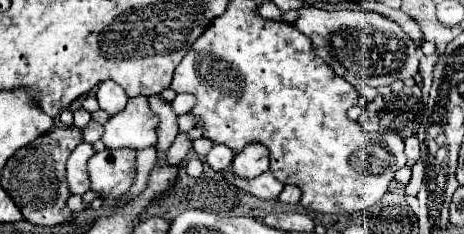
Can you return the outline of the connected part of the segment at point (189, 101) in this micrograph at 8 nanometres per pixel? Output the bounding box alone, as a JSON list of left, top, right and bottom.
[173,94,195,114]

